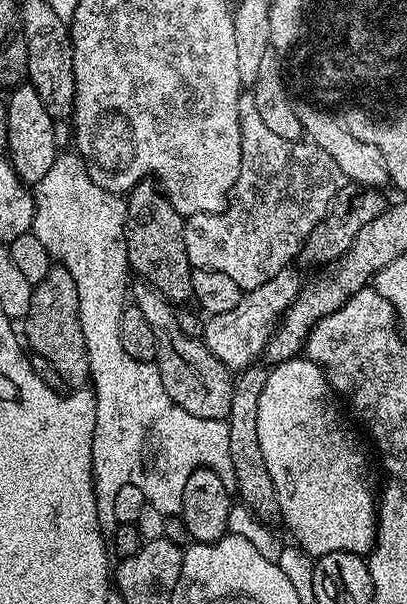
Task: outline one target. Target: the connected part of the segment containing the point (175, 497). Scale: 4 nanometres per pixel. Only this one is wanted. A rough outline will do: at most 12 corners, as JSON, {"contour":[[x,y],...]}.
{"contour":[[62,151],[32,232],[79,290],[95,398],[93,489],[180,517],[193,473],[156,363],[119,338],[126,201]]}

